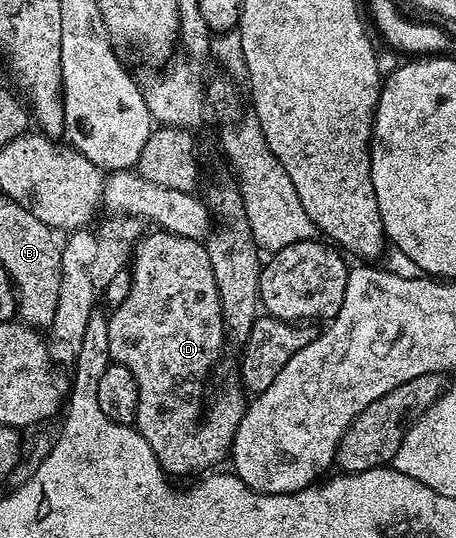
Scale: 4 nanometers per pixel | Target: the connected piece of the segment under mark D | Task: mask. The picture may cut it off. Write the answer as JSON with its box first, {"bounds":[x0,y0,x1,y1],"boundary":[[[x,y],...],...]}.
{"bounds":[107,229,249,476],"boundary":[[[155,229],[144,234],[139,240],[139,244],[135,247],[133,258],[129,263],[131,273],[131,288],[129,289],[129,297],[125,297],[125,301],[121,301],[121,305],[114,308],[110,312],[107,320],[107,328],[109,329],[109,353],[112,360],[121,365],[125,365],[125,369],[129,369],[129,373],[133,373],[133,381],[137,381],[137,413],[135,414],[135,422],[133,424],[135,430],[141,433],[141,437],[145,437],[145,441],[151,447],[151,452],[157,457],[160,467],[168,476],[175,475],[195,475],[210,472],[218,465],[222,459],[228,458],[231,444],[235,441],[237,433],[237,425],[241,425],[241,417],[247,412],[249,403],[245,398],[244,392],[227,391],[224,395],[219,395],[215,399],[215,404],[207,411],[207,420],[204,423],[195,423],[199,419],[199,406],[203,403],[203,382],[207,379],[207,374],[211,371],[211,366],[219,359],[219,354],[225,348],[225,336],[223,333],[223,314],[221,313],[221,305],[219,304],[219,294],[217,293],[217,281],[213,281],[213,265],[209,265],[209,253],[206,246],[200,240],[186,239],[180,235],[171,235],[168,231]]]}

